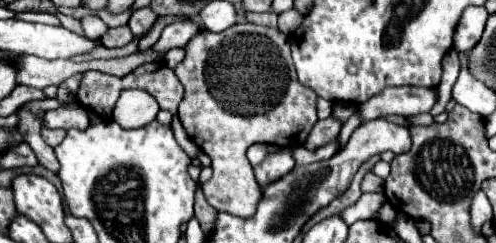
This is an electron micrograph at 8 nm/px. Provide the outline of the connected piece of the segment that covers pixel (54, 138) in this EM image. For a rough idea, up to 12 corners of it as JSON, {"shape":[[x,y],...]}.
{"shape":[[43,128],[43,140],[55,148],[65,138],[65,130]]}

